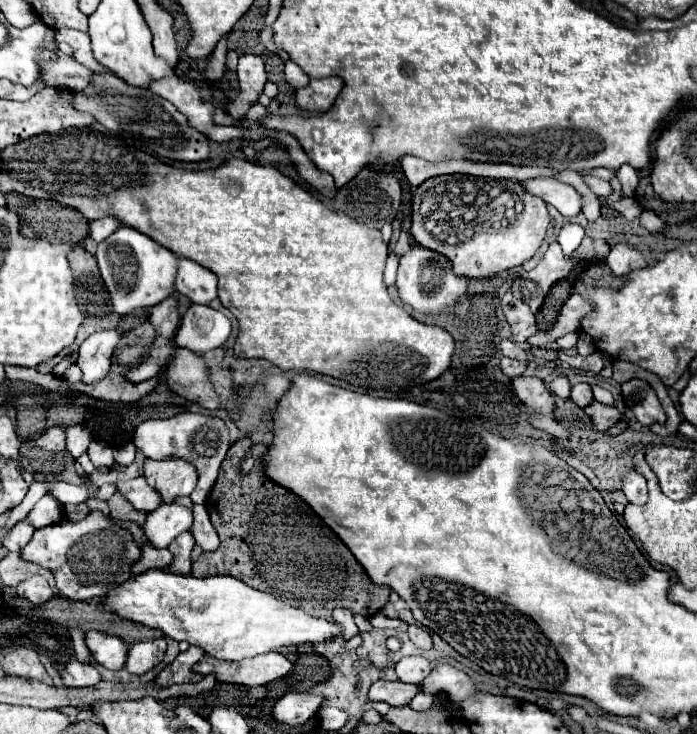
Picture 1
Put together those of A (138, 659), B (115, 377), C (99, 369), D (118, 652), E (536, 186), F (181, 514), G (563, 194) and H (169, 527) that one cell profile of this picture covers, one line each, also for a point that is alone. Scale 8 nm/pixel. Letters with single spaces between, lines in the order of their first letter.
A
B
C
D
E G
F H

